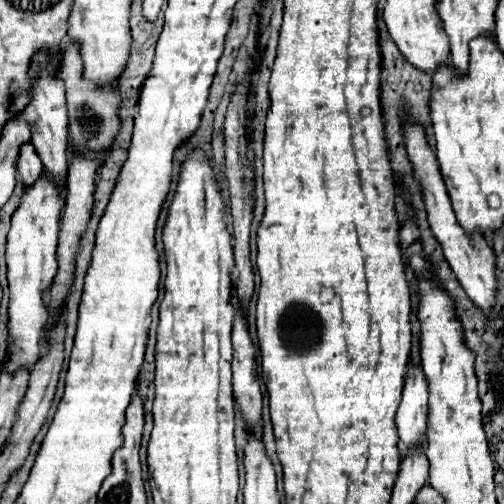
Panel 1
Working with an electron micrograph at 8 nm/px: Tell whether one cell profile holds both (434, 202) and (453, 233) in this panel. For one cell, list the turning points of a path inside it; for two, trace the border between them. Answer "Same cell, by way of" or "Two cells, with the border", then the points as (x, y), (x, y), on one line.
Same cell, by way of (439, 219)

